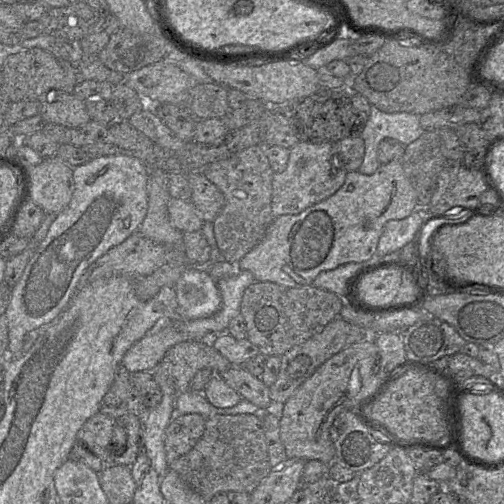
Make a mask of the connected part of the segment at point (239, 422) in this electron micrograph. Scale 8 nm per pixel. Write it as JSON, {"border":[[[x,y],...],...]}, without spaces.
{"border":[[[216,414],[206,418],[205,431],[187,454],[169,465],[205,501],[227,491],[251,492],[272,470],[262,417]]]}

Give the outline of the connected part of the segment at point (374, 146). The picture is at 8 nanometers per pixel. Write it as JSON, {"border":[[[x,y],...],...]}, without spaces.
{"border":[[[371,106],[371,114],[362,132],[365,154],[359,172],[373,174],[381,165],[377,152],[383,139],[396,139],[405,147],[417,140],[424,132],[420,116],[407,112],[385,113]]]}

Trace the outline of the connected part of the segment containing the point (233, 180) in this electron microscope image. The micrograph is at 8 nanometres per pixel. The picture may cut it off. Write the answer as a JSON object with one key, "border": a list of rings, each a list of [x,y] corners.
{"border":[[[264,145],[246,148],[234,155],[211,163],[201,173],[223,193],[225,204],[213,221],[214,236],[221,259],[238,263],[264,238],[274,220],[272,213],[272,180],[274,171]]]}

